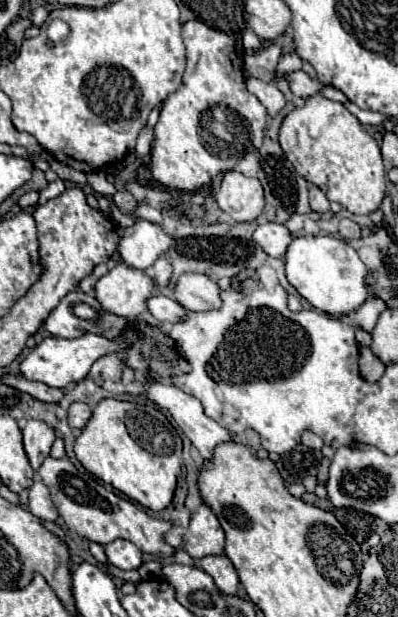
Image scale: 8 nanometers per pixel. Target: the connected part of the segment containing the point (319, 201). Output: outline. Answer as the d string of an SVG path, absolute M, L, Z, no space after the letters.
M309 185L309 203L311 203L311 209L317 211L317 213L325 213L329 211L329 199L325 197L325 193L315 187L315 185Z

